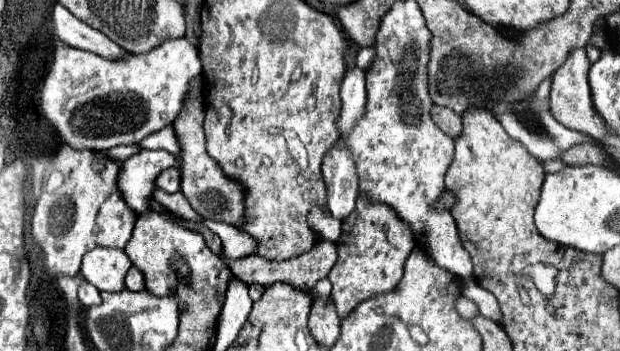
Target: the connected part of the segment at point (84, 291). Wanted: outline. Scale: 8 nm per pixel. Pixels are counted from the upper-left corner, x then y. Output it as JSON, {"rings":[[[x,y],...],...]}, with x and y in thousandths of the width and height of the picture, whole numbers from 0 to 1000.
{"rings":[[[134,801],[131,818],[127,818],[127,858],[134,875],[147,875],[147,869],[156,869],[163,863],[163,835],[156,818],[150,818],[147,806]]]}

